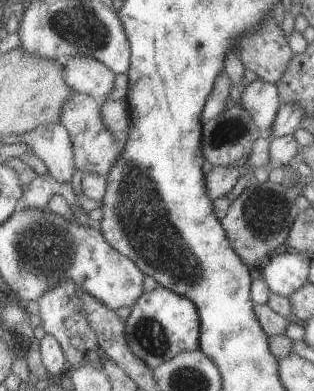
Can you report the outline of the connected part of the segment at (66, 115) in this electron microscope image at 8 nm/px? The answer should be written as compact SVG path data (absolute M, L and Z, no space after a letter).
M71 94L70 101L62 107L60 123L69 131L73 140L77 169L108 177L114 165L122 158L126 145L117 141L117 136L102 119L102 103L89 94Z

